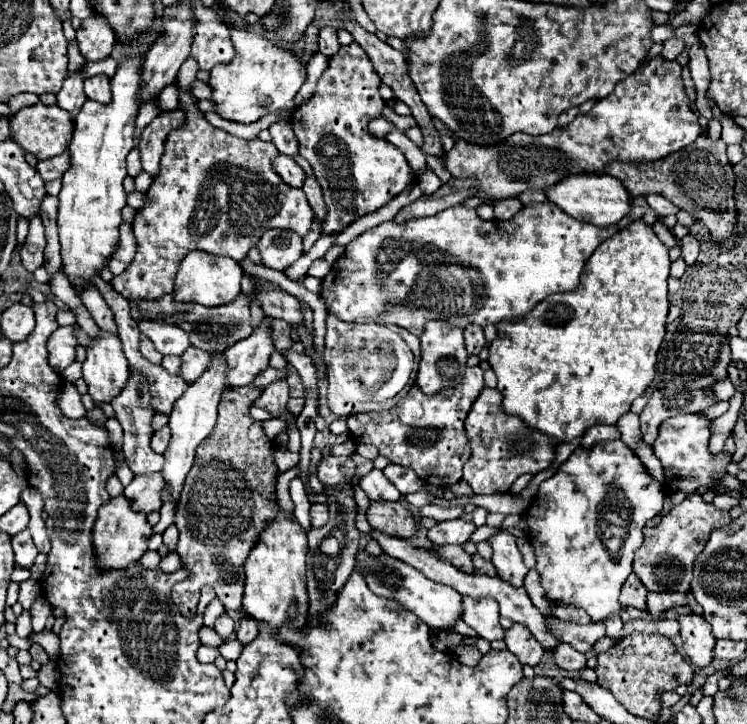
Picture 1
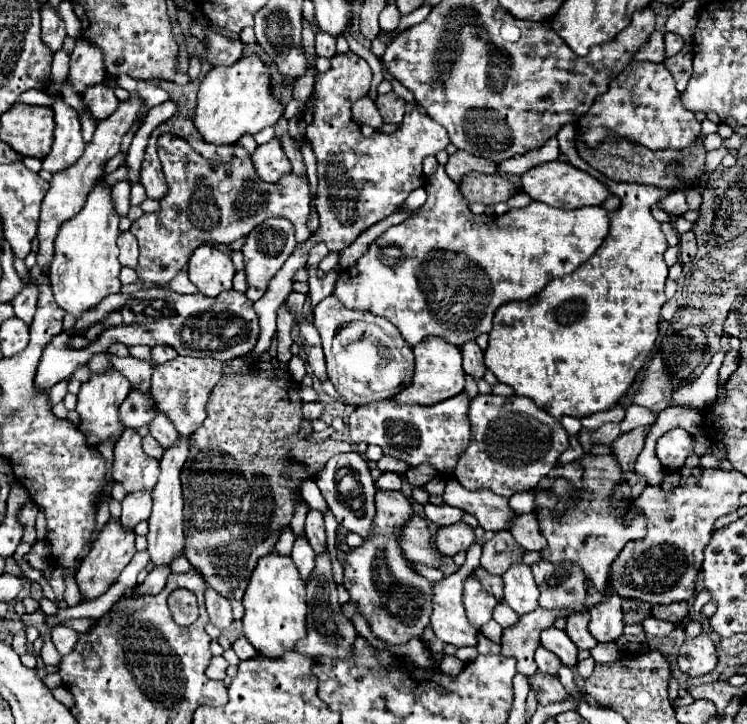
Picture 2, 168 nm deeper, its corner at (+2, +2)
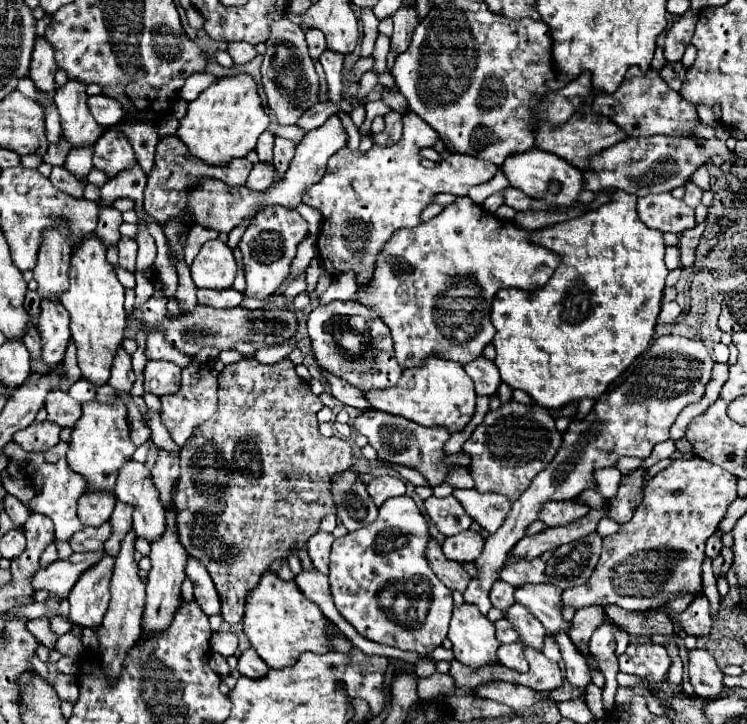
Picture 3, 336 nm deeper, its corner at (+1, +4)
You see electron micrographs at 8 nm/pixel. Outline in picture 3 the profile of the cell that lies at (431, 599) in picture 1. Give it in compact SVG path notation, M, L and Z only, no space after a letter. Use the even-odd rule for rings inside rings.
M473 603L453 609L447 637L453 643L455 659L469 667L481 667L497 659L495 627Z

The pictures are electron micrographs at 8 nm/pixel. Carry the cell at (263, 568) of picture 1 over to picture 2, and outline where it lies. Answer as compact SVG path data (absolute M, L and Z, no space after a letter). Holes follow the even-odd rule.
M272 551L264 559L260 559L250 577L242 603L246 607L246 613L242 617L244 637L252 643L252 647L256 647L258 655L268 659L280 659L286 651L294 651L296 643L306 637L306 587L290 557L282 557L276 551Z

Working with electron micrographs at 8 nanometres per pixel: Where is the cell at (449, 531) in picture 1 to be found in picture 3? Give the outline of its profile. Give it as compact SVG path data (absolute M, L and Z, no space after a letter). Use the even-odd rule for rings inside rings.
M463 531L459 535L447 537L443 543L443 553L447 559L451 561L475 561L481 553L481 545L483 545L483 537L477 531Z

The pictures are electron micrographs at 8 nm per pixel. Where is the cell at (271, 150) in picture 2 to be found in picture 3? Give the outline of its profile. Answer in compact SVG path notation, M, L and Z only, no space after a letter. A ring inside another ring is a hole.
M259 161L253 165L253 171L247 179L249 187L255 189L255 191L263 191L267 189L273 181L277 179L277 169L273 163L265 163L265 161Z

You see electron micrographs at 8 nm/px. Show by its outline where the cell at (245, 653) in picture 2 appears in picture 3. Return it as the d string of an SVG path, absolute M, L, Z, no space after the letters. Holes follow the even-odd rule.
M249 647L239 657L237 671L245 677L263 677L267 673L267 665L265 665L265 661L261 661L261 657L257 657L257 651Z

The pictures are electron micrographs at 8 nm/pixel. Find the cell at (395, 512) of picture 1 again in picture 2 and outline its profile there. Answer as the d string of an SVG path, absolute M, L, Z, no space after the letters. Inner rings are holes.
M414 515L408 521L408 525L402 529L400 545L412 563L422 563L426 567L436 567L436 569L442 565L438 551L432 547L432 537L430 537L428 525L418 515Z

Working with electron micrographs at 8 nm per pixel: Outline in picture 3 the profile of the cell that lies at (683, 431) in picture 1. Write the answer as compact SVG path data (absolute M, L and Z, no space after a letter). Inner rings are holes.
M667 439L667 441L663 441L663 443L657 443L655 447L653 447L653 453L643 461L643 465L641 467L651 467L651 465L655 465L659 459L665 459L665 457L671 457L673 453L675 453L675 441L673 439Z

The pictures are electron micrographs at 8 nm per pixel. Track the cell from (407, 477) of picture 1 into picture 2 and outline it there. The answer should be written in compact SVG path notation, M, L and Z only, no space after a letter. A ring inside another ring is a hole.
M382 473L376 481L376 489L380 491L400 491L402 477L398 473Z

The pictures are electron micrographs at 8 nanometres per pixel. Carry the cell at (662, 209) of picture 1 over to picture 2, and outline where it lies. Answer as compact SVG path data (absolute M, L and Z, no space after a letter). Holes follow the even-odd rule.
M674 191L674 193L670 193L668 197L664 197L662 201L660 201L660 205L668 211L668 213L672 213L672 215L684 215L686 211L688 211L688 203L686 203L686 193L684 191Z

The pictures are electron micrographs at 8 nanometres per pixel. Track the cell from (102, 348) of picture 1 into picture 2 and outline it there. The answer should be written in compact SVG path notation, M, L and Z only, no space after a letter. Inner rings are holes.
M112 369L108 373L102 375L92 375L90 381L82 383L82 389L78 393L78 405L76 405L76 413L78 413L78 429L84 433L88 447L98 447L104 441L118 441L120 435L124 433L124 423L120 421L118 415L118 407L122 405L122 401L126 399L126 395L130 393L130 383L126 377L120 375L120 371Z

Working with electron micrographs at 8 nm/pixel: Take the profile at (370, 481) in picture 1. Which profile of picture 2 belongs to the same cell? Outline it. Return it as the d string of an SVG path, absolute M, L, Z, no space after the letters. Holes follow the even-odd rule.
M378 491L376 493L376 515L370 535L360 547L350 549L344 555L344 581L350 601L356 603L358 613L368 621L370 631L384 645L404 645L414 637L422 637L424 629L430 625L432 615L432 583L416 573L412 563L400 551L400 529L414 515L410 501L400 491ZM380 565L386 565L388 575L402 585L400 597L386 597L380 589Z

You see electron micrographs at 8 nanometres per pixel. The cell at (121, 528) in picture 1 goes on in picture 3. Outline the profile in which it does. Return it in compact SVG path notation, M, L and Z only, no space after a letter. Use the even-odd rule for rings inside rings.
M103 553L101 561L81 573L79 581L69 593L71 613L69 619L81 627L97 627L101 625L101 617L109 607L109 583L113 573L115 557Z

